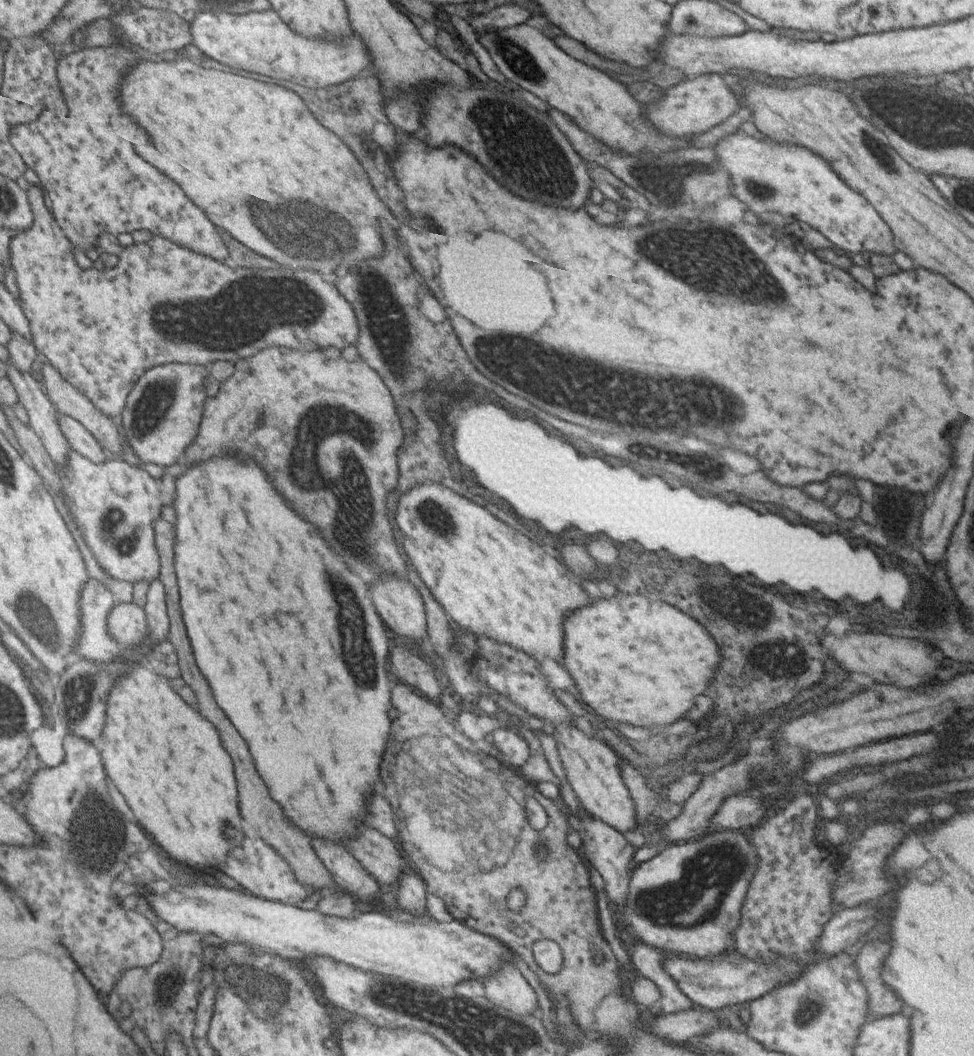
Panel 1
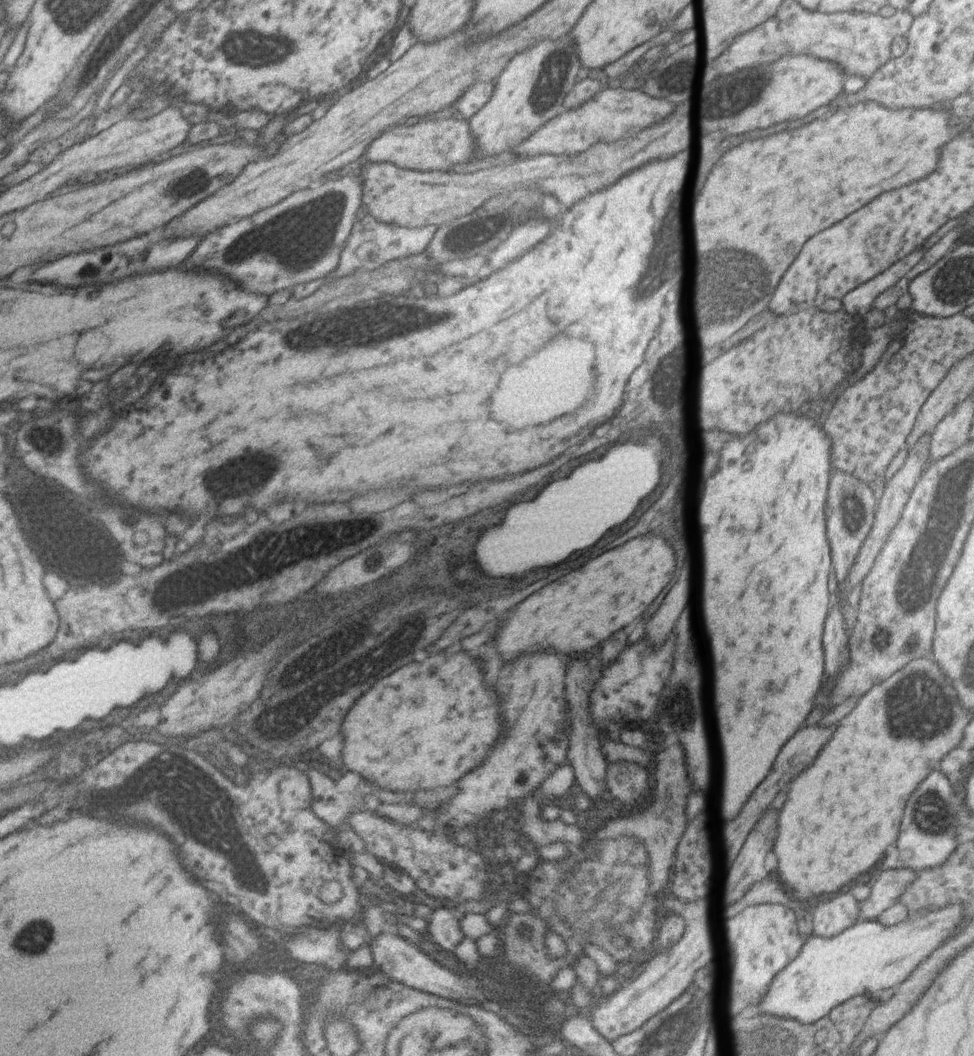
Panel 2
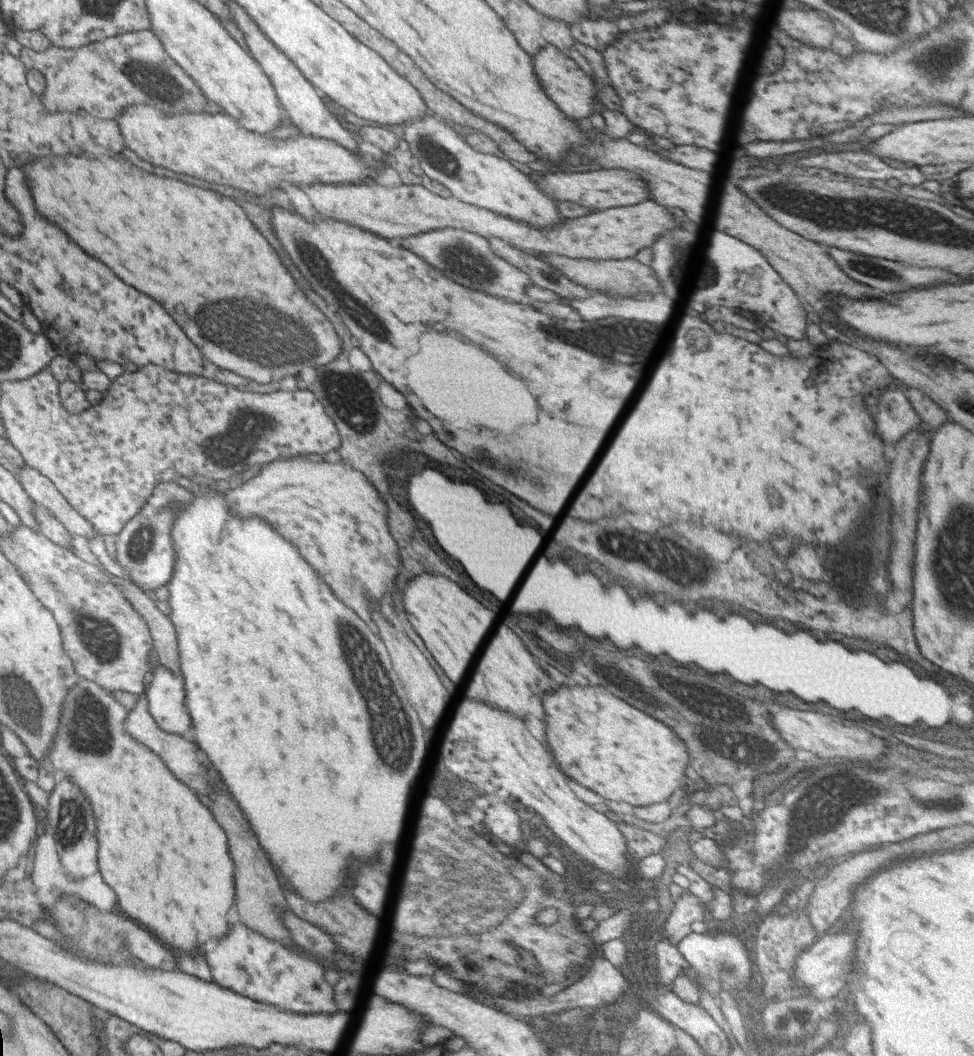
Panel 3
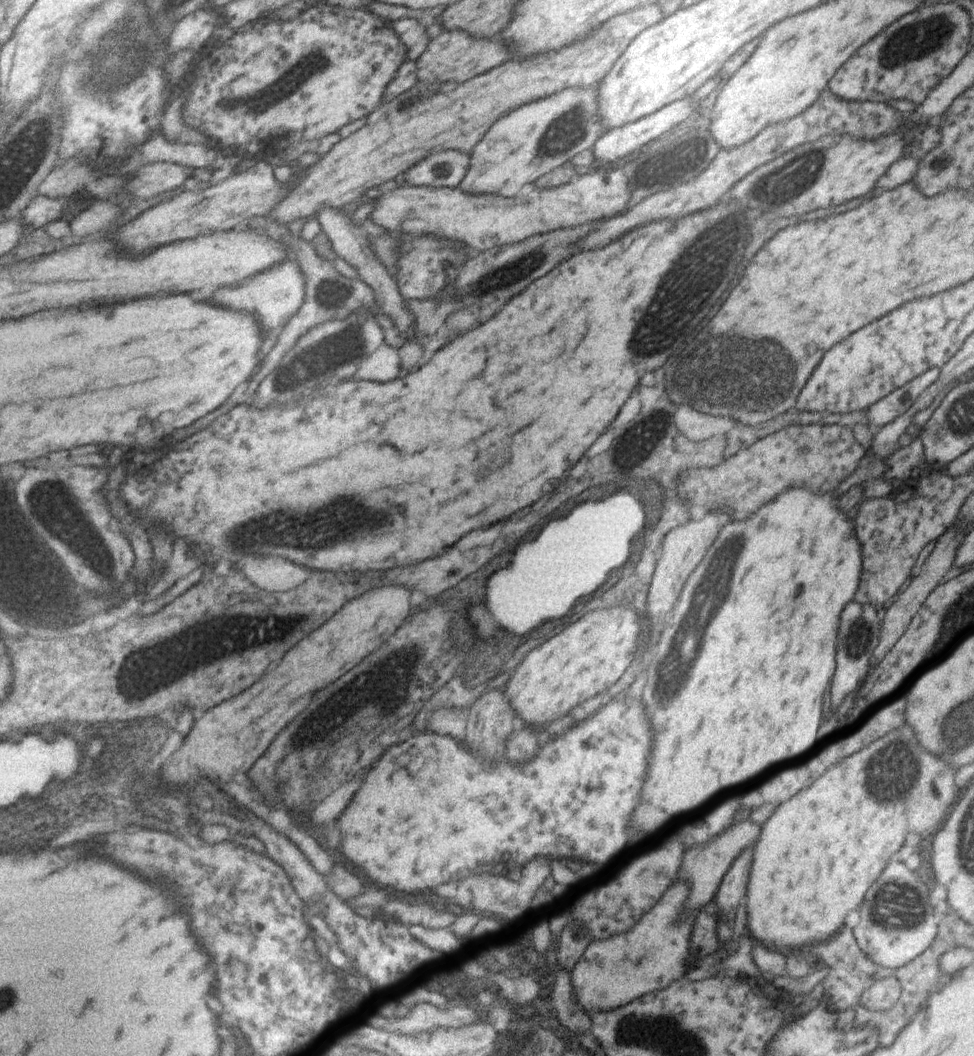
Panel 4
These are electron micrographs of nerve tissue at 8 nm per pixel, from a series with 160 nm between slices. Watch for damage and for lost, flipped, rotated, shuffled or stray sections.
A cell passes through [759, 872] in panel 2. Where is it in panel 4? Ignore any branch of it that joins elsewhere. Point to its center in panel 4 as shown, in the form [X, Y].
[733, 887]

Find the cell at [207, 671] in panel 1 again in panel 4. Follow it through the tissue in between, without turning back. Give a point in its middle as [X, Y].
[735, 686]

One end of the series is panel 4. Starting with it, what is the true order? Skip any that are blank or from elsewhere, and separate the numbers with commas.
4, 2, 3, 1

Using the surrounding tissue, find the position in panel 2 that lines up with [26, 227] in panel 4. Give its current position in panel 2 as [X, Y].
[49, 184]

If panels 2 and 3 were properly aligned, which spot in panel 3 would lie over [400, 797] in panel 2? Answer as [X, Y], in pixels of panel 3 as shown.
[621, 806]

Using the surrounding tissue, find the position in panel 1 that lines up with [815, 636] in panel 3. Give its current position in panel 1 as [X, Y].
[846, 539]

